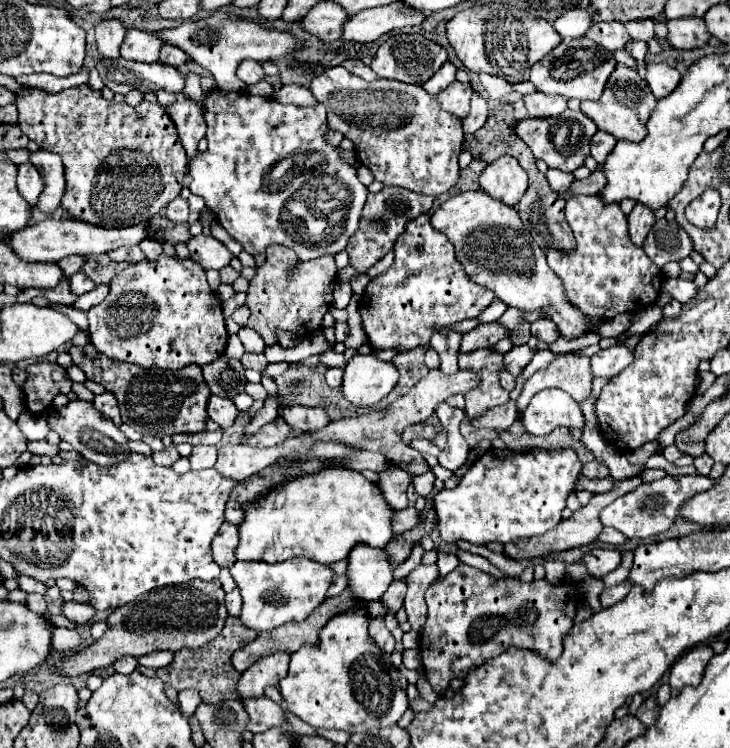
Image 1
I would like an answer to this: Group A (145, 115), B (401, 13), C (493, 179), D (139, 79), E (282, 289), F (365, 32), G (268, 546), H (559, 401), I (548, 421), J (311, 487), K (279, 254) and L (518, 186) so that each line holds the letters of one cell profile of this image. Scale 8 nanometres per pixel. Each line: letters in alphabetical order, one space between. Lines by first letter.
A
B F
C L
D
E K
G J
H I

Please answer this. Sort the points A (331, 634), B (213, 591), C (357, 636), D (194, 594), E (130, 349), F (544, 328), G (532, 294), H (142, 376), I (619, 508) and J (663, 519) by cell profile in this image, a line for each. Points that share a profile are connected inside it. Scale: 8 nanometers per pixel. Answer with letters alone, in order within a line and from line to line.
A C
B D
E
F
G
H
I J

